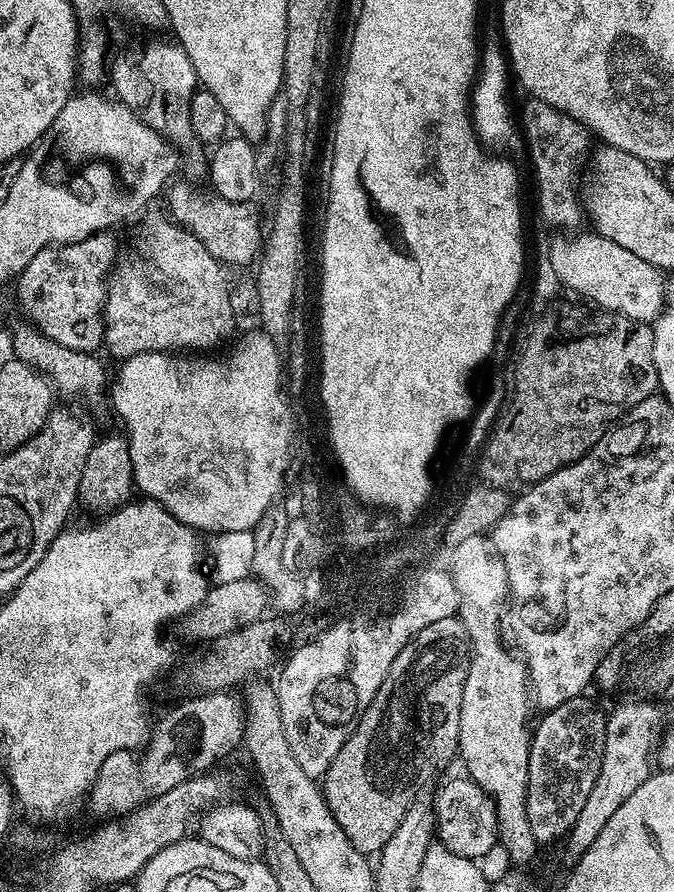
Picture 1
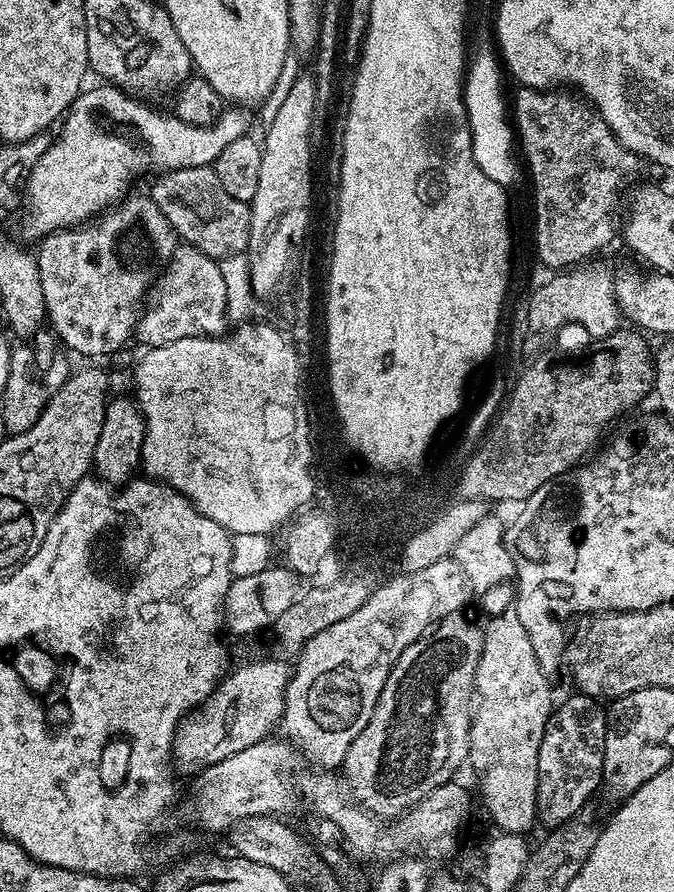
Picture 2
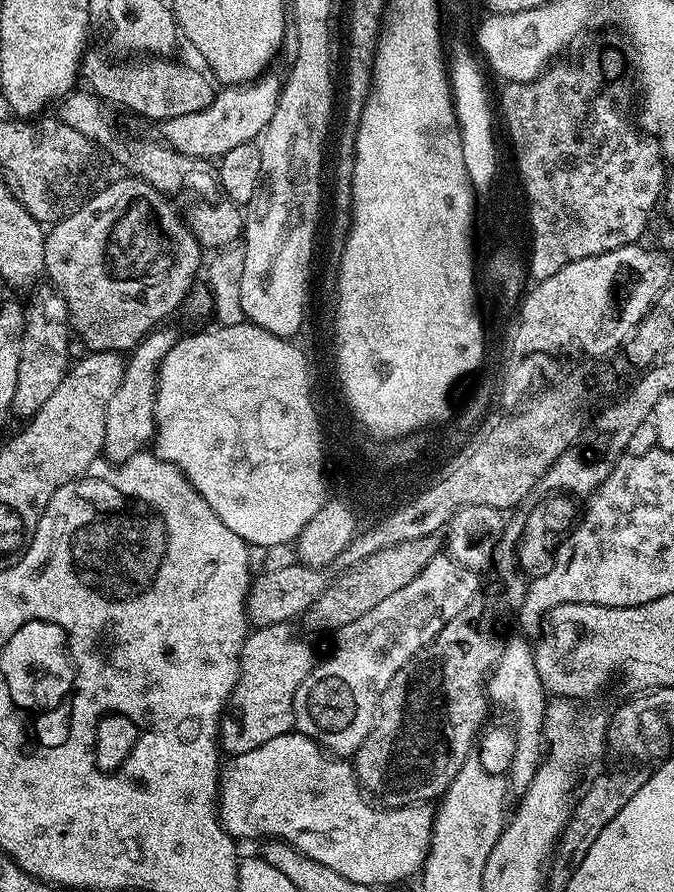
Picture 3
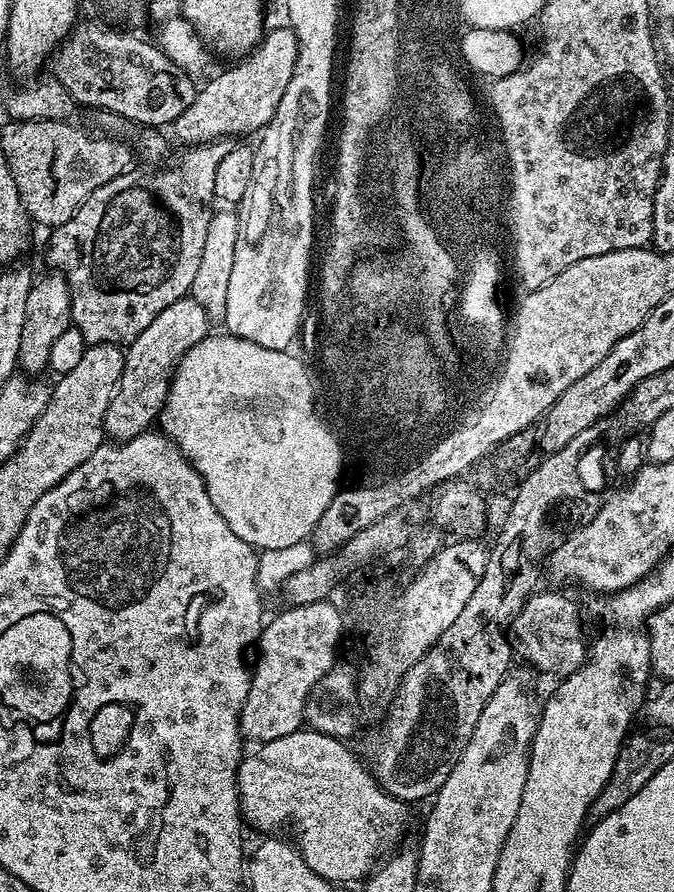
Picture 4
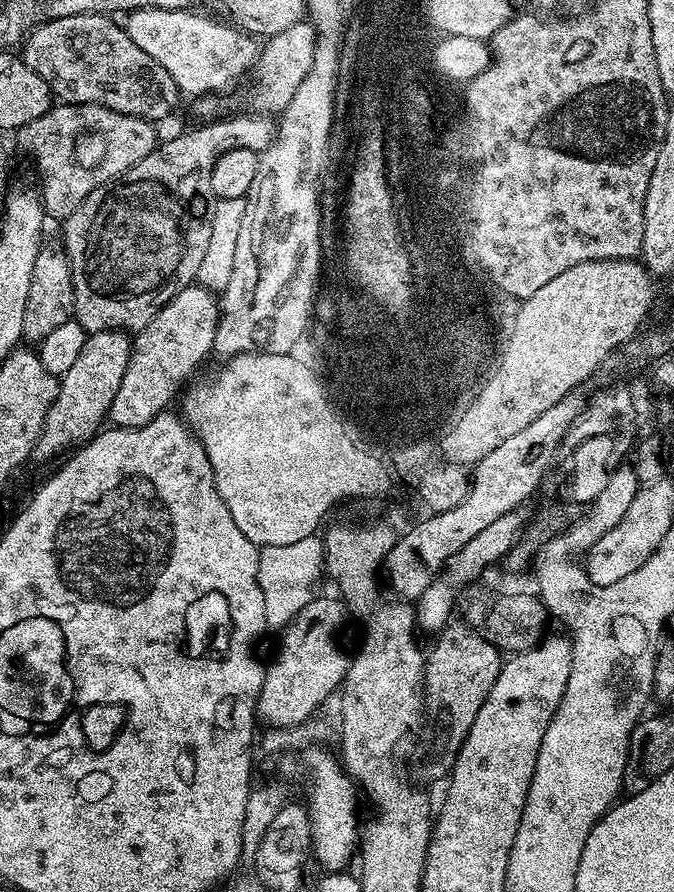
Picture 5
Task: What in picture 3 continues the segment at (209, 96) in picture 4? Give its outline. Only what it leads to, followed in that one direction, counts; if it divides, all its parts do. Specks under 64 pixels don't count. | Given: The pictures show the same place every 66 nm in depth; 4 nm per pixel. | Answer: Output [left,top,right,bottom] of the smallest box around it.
[159,75,282,162]

